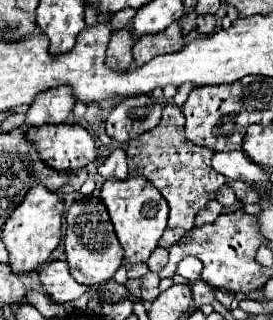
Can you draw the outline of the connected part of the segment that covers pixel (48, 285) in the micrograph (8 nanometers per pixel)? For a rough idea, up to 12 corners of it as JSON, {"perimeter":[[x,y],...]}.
{"perimeter":[[65,260],[39,270],[45,294],[57,304],[77,300],[87,286],[77,284]]}

